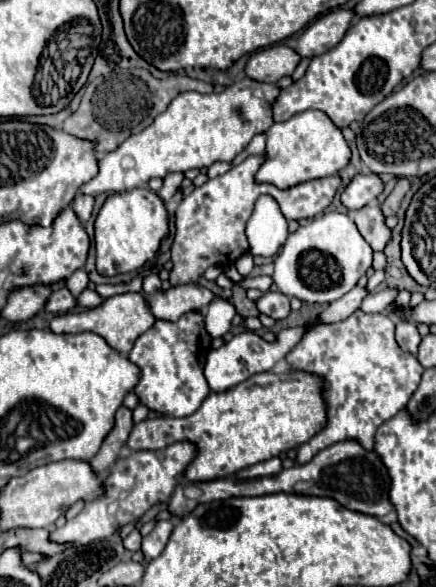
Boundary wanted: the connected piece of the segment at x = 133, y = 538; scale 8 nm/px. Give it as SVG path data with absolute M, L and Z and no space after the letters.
M133 529L125 539L123 539L123 545L125 545L125 549L129 549L129 551L139 551L141 549L141 533L139 533L139 529Z

